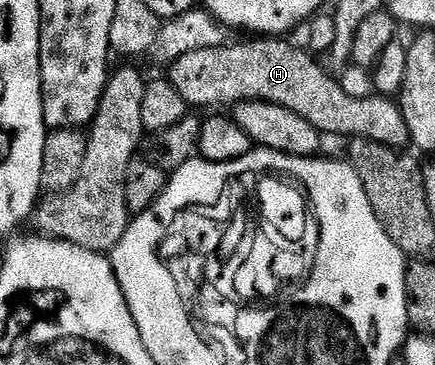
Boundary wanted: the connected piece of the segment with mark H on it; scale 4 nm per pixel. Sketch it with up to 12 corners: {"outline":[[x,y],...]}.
{"outline":[[279,36],[185,52],[188,107],[281,104],[320,135],[411,141],[398,101],[358,98]]}

